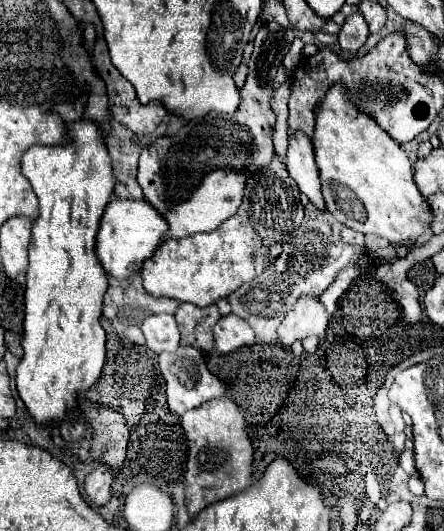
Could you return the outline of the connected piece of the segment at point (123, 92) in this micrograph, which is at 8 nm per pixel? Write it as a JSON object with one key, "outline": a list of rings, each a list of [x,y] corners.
{"outline":[[[97,37],[95,41],[95,47],[93,47],[93,63],[101,75],[101,79],[105,81],[107,85],[107,95],[109,95],[109,111],[111,111],[111,117],[115,121],[119,121],[121,125],[129,127],[131,131],[135,133],[151,133],[157,129],[157,125],[163,121],[163,117],[167,115],[167,109],[161,101],[153,101],[153,103],[147,103],[143,105],[139,99],[137,99],[137,93],[133,89],[133,85],[113,67],[111,59],[109,59],[109,51],[107,51],[107,45],[105,45],[105,39],[103,37]]]}

